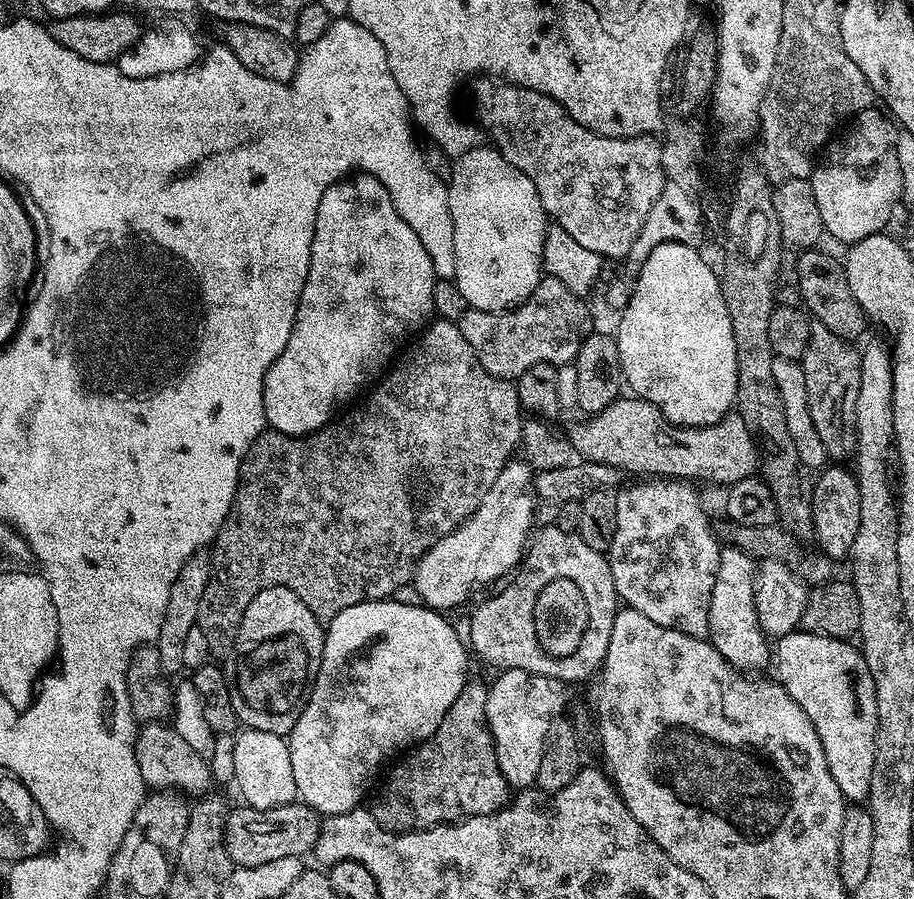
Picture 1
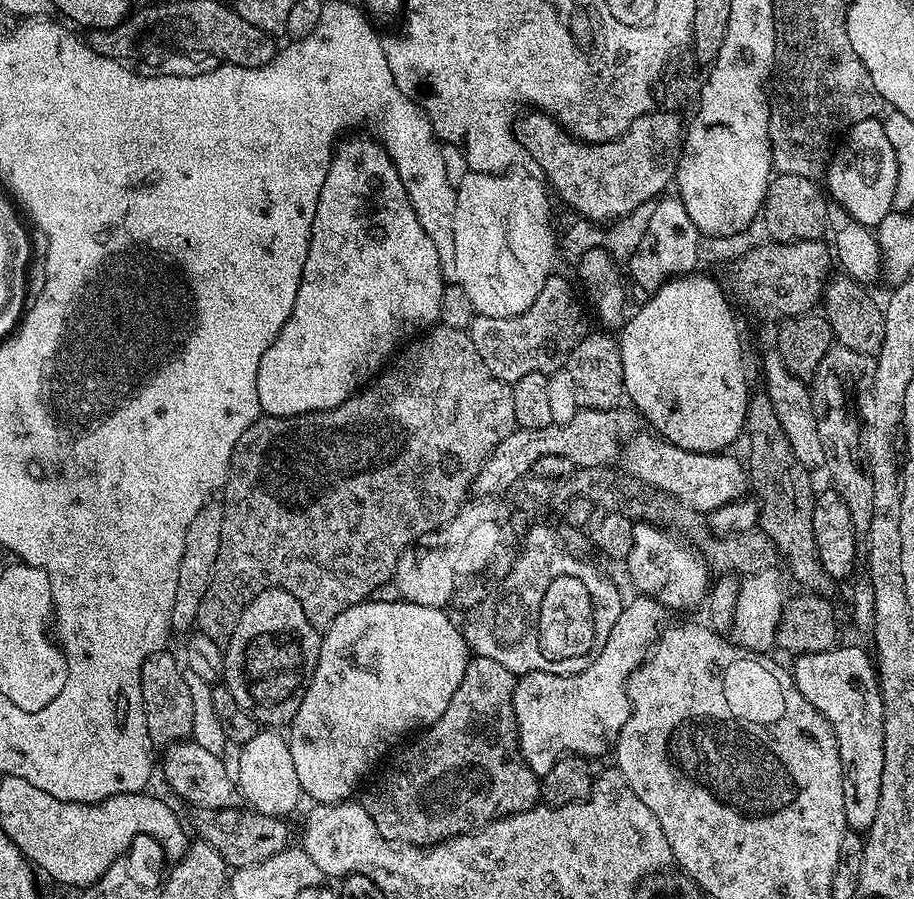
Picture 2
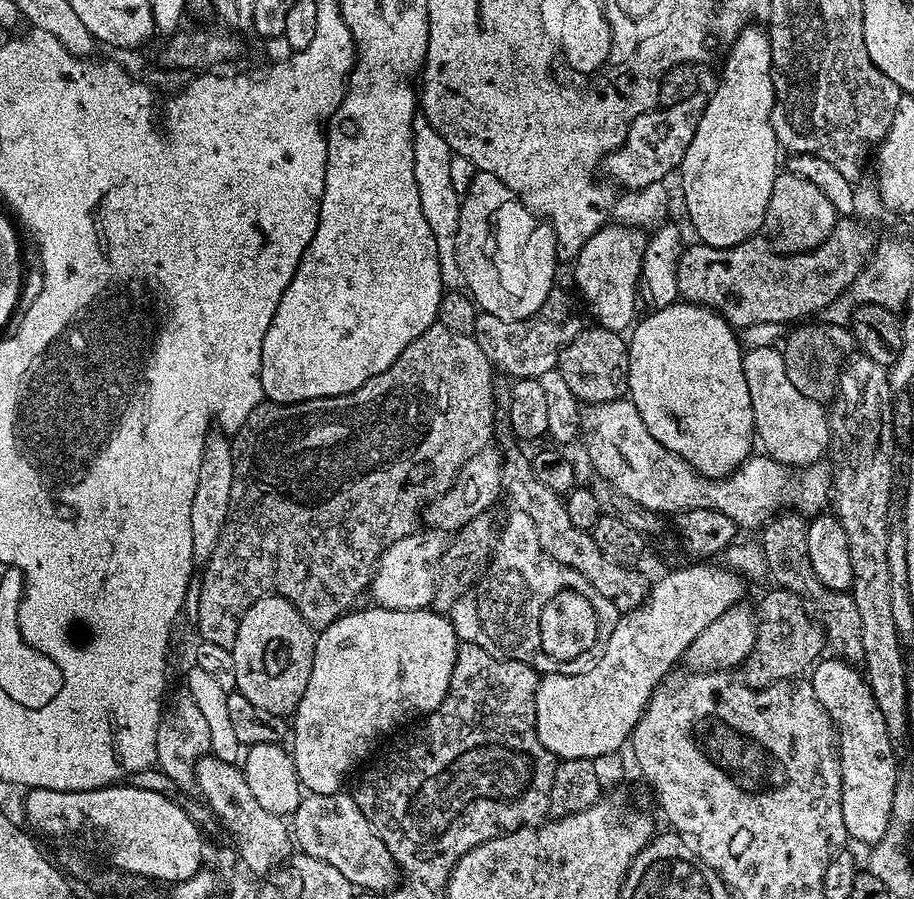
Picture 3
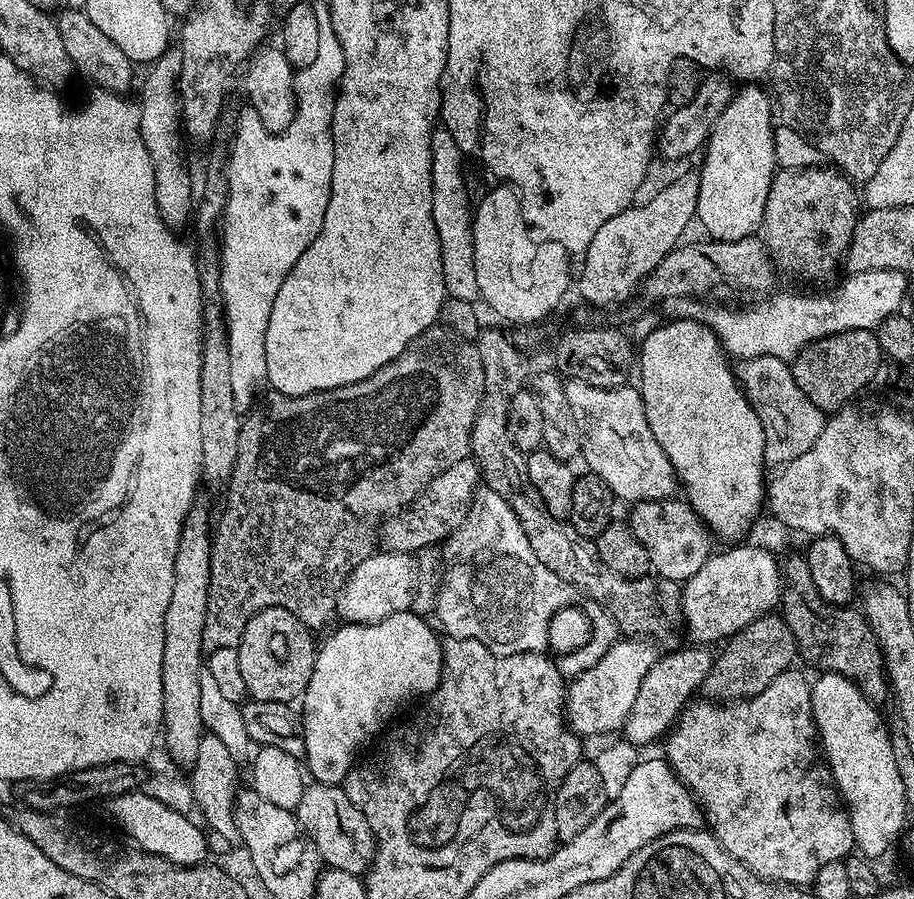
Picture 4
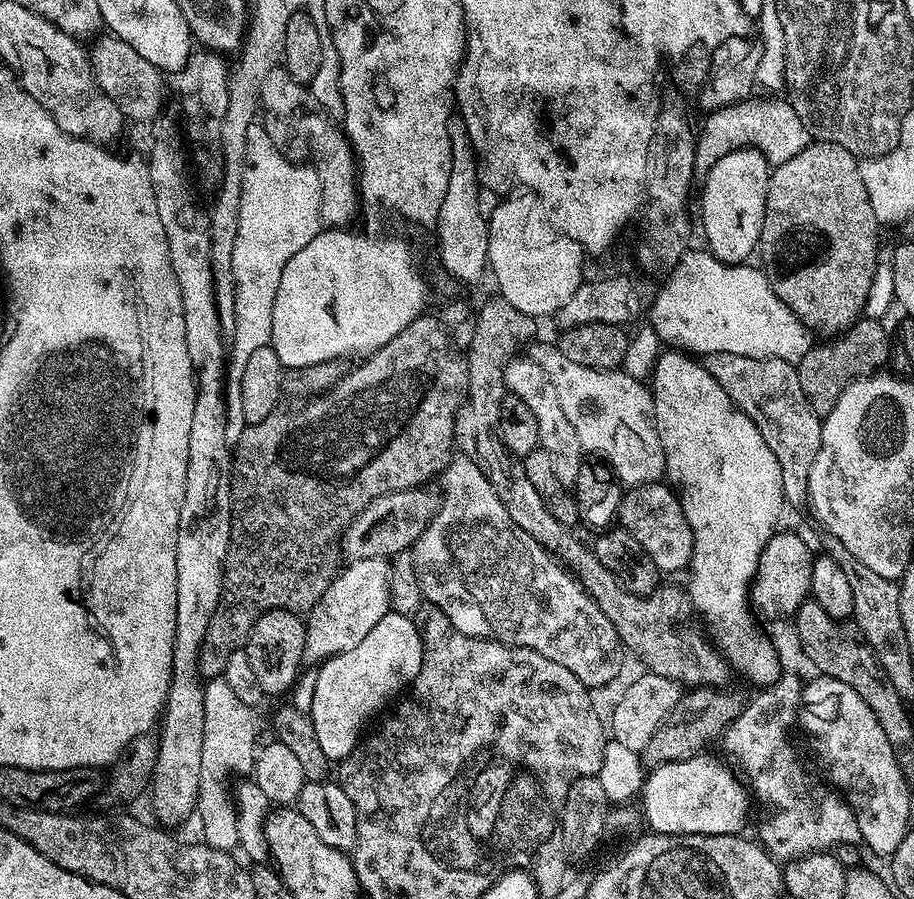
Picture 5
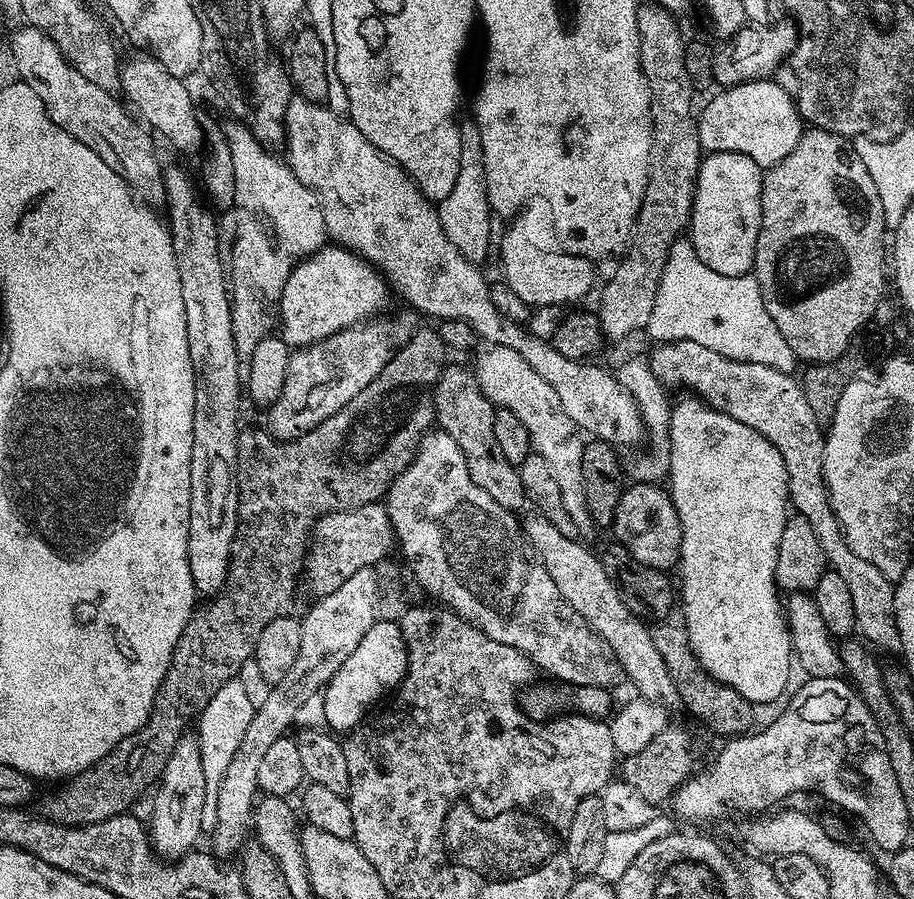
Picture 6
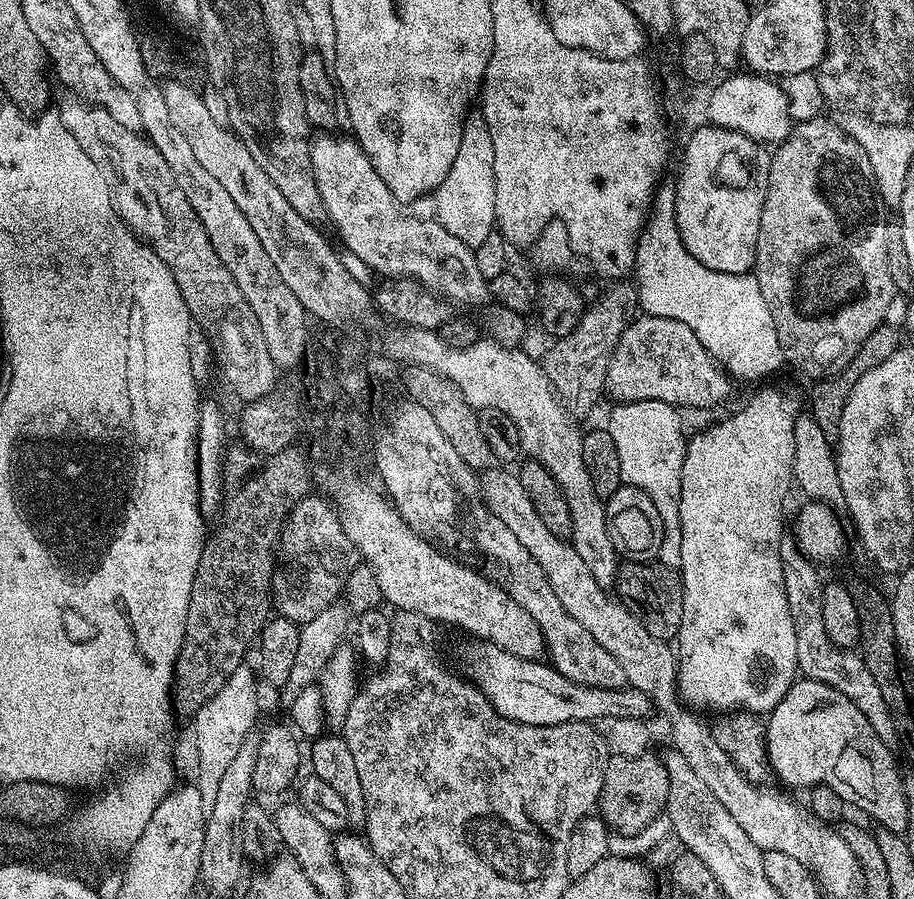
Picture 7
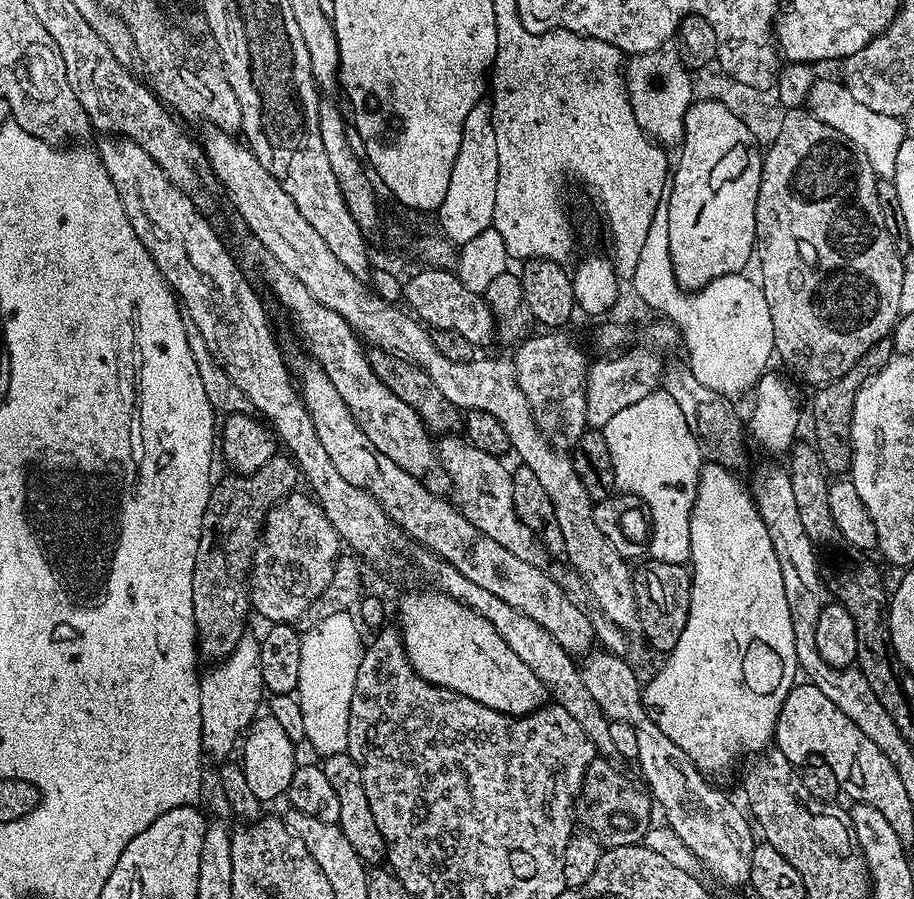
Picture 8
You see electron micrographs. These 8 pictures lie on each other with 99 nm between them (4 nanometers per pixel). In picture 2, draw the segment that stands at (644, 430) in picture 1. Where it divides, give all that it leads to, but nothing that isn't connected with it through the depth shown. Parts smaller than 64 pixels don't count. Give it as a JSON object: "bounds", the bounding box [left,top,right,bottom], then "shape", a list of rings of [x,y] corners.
{"bounds":[472,406,638,498],"shape":[[[617,406],[606,410],[585,408],[574,414],[570,422],[551,424],[541,428],[516,428],[485,458],[480,473],[472,484],[472,492],[480,498],[500,498],[518,478],[535,469],[538,458],[558,454],[558,458],[570,458],[577,468],[615,465],[621,459],[622,449],[637,435],[638,416],[631,407]]]}

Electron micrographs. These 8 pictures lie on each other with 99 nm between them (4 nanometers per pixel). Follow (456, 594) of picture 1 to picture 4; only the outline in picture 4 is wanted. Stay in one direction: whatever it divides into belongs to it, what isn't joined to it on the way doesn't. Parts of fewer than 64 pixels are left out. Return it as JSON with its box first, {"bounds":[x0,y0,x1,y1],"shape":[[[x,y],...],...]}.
{"bounds":[336,550,416,624],"shape":[[[387,550],[373,551],[353,572],[348,574],[344,589],[336,600],[336,616],[344,624],[373,624],[382,618],[390,618],[395,612],[406,612],[413,607],[412,591],[416,588],[416,572],[412,569],[413,557],[407,552],[389,552]]]}

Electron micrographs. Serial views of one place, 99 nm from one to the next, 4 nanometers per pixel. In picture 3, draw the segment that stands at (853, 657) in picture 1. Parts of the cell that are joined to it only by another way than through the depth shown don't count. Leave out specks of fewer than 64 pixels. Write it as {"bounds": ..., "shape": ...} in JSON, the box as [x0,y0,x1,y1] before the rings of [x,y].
{"bounds":[810,658,896,846],"shape":[[[824,658],[811,669],[810,679],[818,702],[830,714],[836,726],[840,745],[840,769],[842,770],[842,818],[853,841],[871,846],[878,843],[890,822],[894,806],[896,752],[894,741],[886,730],[886,718],[878,710],[878,702],[870,690],[868,681],[859,667],[839,658]]]}

